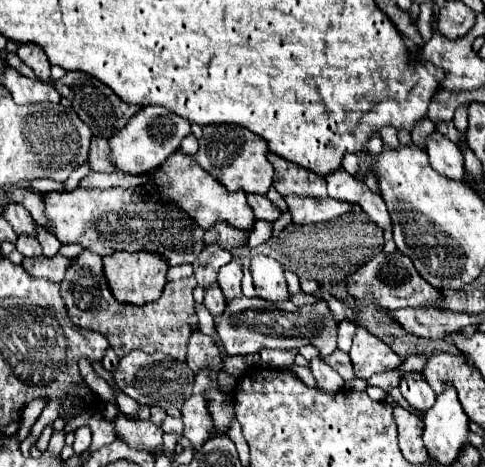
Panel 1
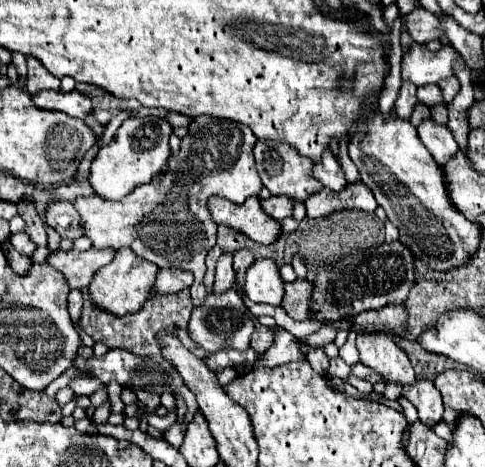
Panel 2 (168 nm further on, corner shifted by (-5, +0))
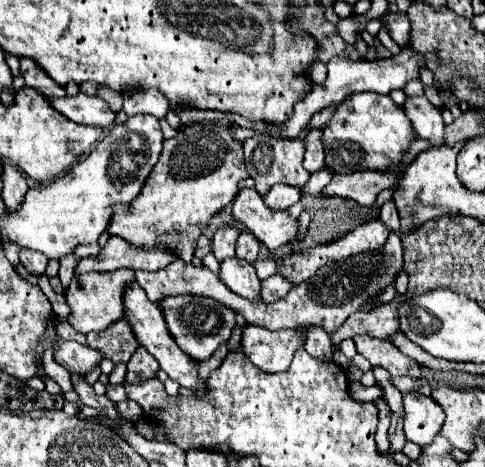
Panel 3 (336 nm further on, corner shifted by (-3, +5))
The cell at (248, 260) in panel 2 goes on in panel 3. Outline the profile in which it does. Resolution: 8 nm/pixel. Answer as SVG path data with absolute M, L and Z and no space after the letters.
M242 232L236 242L236 258L252 264L256 256L258 256L258 240L250 232Z

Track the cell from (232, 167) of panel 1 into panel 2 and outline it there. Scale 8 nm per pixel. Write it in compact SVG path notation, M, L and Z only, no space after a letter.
M194 117L188 125L188 133L182 139L180 151L170 155L166 169L154 177L150 183L138 185L130 195L126 195L120 201L104 201L100 197L78 197L74 201L74 207L80 211L86 237L92 239L94 247L130 247L138 257L154 263L156 267L176 267L194 273L196 279L204 277L206 265L204 257L208 251L216 245L216 223L212 221L212 215L208 211L208 199L212 195L230 199L232 203L244 203L250 195L258 195L264 187L254 165L254 145L256 145L254 133L236 121L230 119L216 119L216 117Z

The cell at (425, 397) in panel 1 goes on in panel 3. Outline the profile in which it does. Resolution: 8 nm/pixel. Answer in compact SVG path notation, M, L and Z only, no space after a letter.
M404 392L404 412L406 438L422 448L432 442L432 436L436 436L444 424L444 410L432 396Z

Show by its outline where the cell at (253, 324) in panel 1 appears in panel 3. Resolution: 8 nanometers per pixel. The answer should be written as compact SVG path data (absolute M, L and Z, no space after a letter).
M170 296L168 300L162 300L162 312L176 344L180 344L180 348L198 362L208 360L220 346L224 346L230 340L232 330L238 326L236 312L232 308L206 296Z

